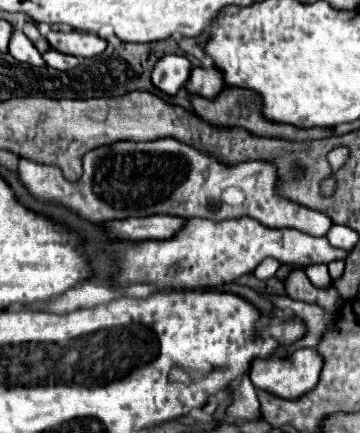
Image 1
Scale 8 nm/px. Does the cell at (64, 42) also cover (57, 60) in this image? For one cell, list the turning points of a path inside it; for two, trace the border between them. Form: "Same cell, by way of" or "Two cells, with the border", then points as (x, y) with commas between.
Two cells, with the border (51, 48), (56, 49), (56, 51), (59, 51), (60, 53), (65, 53), (66, 55), (75, 55), (80, 59)

